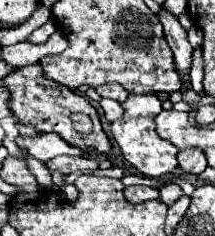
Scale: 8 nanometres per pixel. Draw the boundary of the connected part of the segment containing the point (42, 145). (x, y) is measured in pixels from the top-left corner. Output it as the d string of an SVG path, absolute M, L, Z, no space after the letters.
M43 133L35 139L29 139L29 137L17 137L17 145L27 149L35 159L39 161L49 161L57 155L73 155L73 157L87 157L87 159L93 159L97 163L109 159L105 153L93 153L93 151L85 151L85 149L79 149L79 147L73 147L69 145L67 141L63 141L59 135L55 133Z

